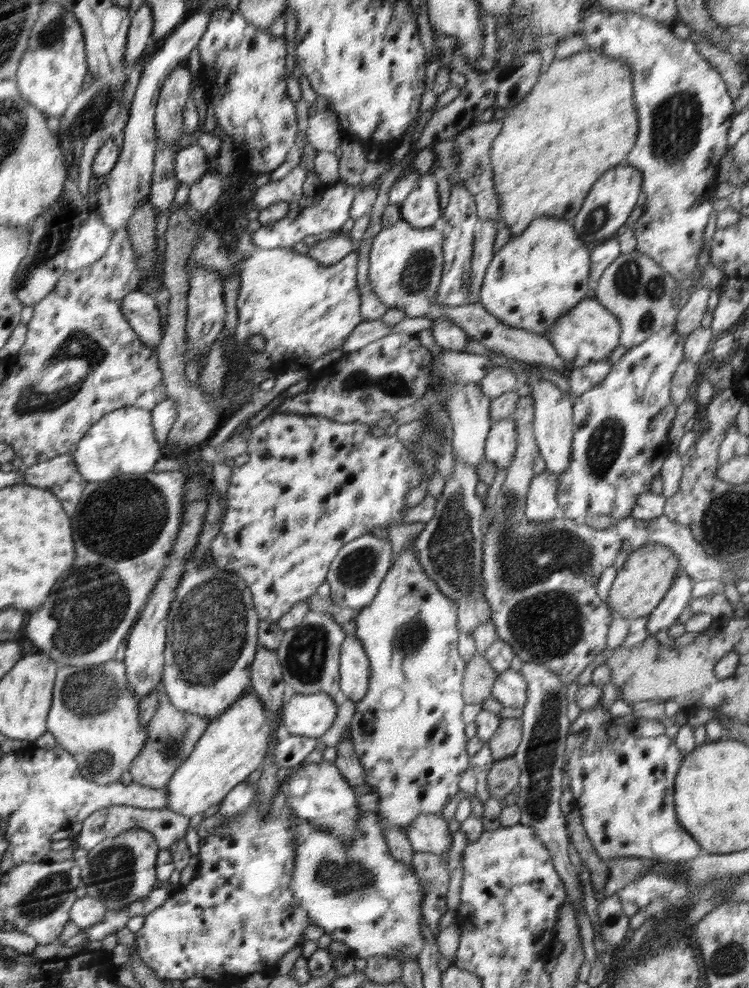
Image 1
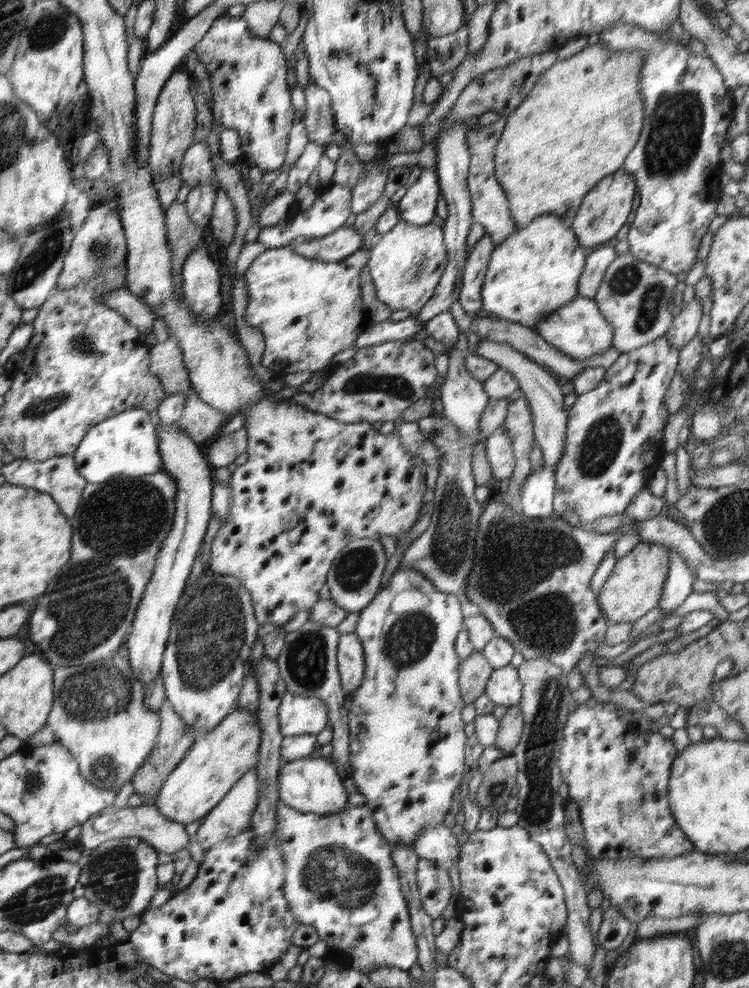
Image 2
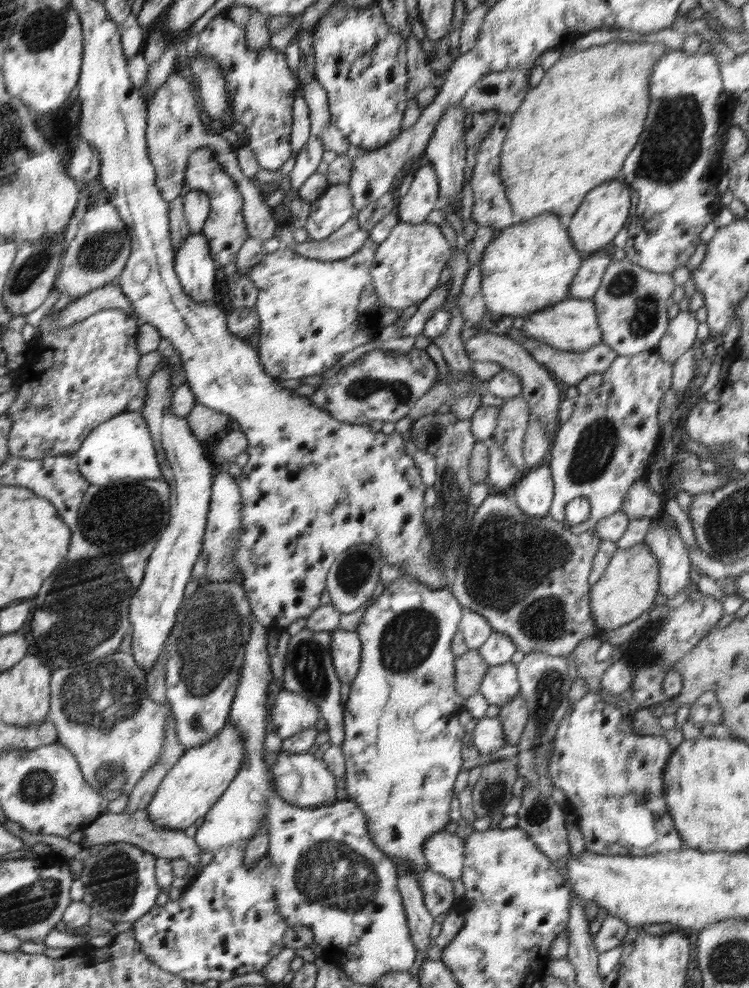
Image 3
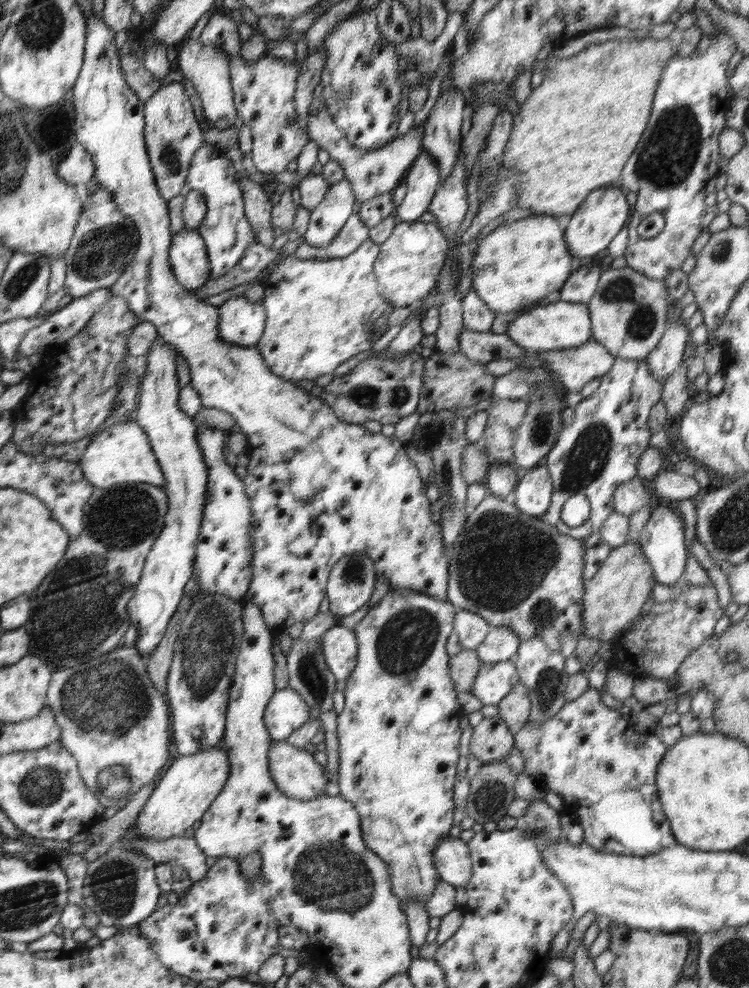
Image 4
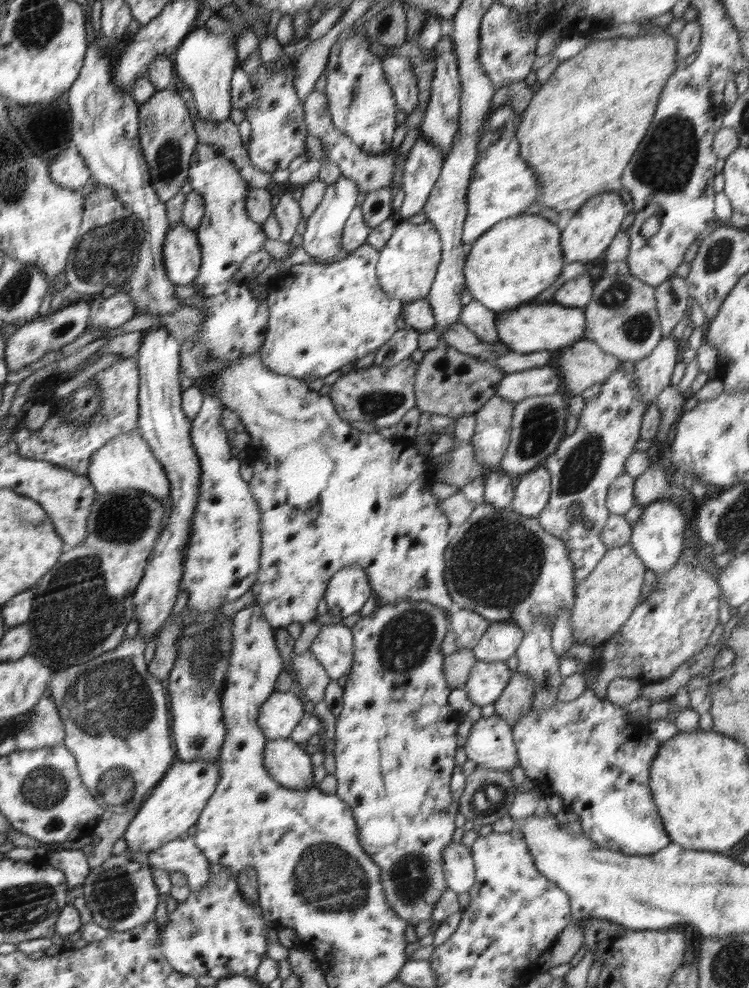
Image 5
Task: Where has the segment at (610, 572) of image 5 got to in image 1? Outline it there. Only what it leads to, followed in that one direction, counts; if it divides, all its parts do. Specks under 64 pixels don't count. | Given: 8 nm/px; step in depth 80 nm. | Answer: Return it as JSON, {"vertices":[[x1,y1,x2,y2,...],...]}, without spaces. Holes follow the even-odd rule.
{"vertices":[[650,543,632,551,625,560,622,569,611,584,606,603,615,616,632,620,632,618,648,617,664,598,671,587,679,568,679,560,670,548,663,544]]}

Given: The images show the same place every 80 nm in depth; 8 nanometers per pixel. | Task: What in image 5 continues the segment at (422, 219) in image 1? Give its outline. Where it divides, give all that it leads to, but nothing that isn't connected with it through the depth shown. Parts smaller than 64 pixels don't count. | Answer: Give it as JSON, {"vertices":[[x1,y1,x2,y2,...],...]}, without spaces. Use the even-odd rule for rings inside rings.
{"vertices":[[420,138,404,162,402,189,405,198,398,210,401,221,408,221,419,213,428,202,438,178,441,174,443,161,442,150,434,144]]}

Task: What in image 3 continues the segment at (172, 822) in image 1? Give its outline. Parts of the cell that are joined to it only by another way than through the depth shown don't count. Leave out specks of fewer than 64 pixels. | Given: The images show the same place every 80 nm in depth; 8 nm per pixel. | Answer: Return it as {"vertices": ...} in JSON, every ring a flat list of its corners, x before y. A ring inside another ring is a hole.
{"vertices":[[109,810,100,816,94,824,89,824,84,830,85,846,94,844,104,844,108,842,127,842,138,845,146,852,155,853,159,858,183,858,189,866,195,866,198,871,203,867,200,864,201,848,197,845,195,838,188,837,184,830,174,830,173,828,162,828,155,826,147,815,147,810,137,810,134,814,111,813]]}

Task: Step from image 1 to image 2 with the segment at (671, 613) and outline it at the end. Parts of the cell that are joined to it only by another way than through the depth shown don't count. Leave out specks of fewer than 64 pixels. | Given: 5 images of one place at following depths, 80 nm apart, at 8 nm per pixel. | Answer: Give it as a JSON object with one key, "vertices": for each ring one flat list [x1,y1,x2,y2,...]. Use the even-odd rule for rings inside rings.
{"vertices":[[670,548,668,551,668,572,658,604,666,612,664,616,670,614,670,611,676,610,686,600,686,597,693,591,692,584,696,580,681,554]]}

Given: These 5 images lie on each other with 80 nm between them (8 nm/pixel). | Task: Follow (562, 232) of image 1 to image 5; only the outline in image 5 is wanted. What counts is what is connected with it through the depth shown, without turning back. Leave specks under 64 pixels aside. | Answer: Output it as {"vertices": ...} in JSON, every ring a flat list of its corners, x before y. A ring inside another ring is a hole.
{"vertices":[[540,215,502,220,467,246,465,287,472,298,493,311,506,311,532,302,560,276,563,261,561,231]]}

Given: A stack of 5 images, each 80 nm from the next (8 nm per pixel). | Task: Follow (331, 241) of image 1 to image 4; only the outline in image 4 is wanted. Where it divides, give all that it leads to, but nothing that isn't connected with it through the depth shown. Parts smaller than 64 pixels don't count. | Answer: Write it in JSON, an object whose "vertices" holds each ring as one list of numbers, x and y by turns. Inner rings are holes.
{"vertices":[[352,214,344,224,344,227,340,229,336,238,329,242,326,247,316,247,303,242,296,249,294,255,296,258,312,260,319,260,319,258,325,258,324,260,344,258,352,254,363,242,368,240,369,228,362,224,358,214]]}

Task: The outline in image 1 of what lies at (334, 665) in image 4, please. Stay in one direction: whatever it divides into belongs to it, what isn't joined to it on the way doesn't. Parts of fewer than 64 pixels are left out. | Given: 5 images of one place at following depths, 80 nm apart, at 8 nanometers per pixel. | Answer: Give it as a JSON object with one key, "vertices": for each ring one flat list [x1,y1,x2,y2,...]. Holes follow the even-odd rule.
{"vertices":[[348,636,339,658,339,693,354,704,366,696,370,684,370,661,359,639]]}

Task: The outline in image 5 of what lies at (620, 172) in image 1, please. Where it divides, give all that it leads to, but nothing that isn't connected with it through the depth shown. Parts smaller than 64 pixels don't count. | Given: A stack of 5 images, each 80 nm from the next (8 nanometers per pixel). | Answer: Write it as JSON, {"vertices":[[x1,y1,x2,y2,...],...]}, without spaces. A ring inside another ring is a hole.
{"vertices":[[604,192,598,196,592,196,572,216,570,224,561,231,560,242,565,264,570,262,586,263,598,258,614,240,614,236,620,231,626,216,626,206,619,193]]}

